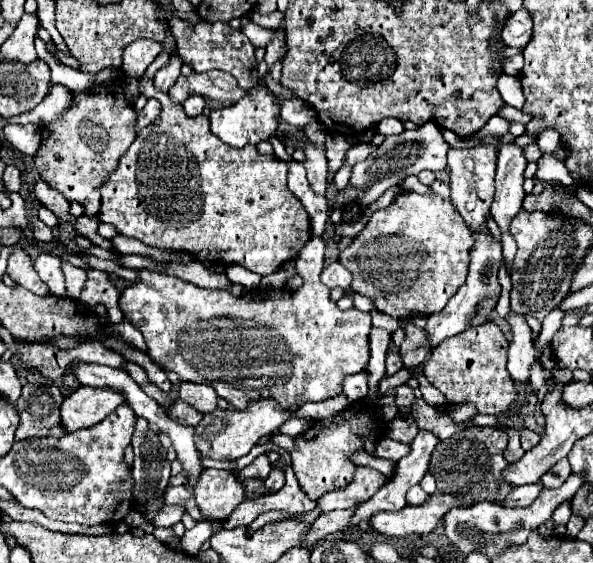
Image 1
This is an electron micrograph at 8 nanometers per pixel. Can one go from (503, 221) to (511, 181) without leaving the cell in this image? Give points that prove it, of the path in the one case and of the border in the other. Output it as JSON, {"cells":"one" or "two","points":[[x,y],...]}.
{"cells":"one","points":[[502,198]]}

